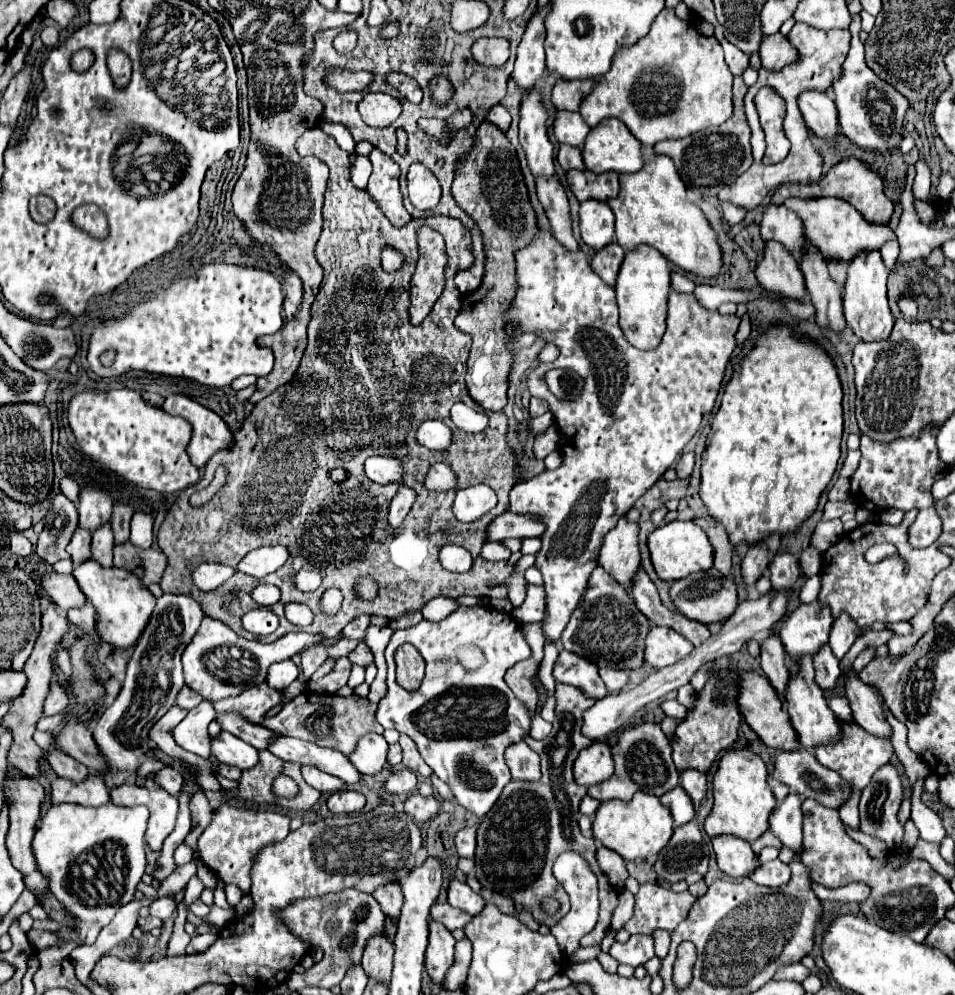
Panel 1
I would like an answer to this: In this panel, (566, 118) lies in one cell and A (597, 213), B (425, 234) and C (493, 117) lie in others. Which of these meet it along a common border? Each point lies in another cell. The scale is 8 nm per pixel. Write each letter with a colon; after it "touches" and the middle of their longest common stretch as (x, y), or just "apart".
A: apart
B: apart
C: apart

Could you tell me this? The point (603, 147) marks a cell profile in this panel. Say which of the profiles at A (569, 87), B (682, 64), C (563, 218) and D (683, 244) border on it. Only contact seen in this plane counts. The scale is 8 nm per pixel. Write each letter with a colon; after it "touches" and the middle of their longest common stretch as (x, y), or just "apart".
A: apart
B: touches (623, 123)
C: apart
D: touches (634, 171)

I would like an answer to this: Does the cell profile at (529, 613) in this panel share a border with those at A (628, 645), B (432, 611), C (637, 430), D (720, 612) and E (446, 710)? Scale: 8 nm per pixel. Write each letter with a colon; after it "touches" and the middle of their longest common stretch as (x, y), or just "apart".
A: apart
B: apart
C: touches (544, 603)
D: apart
E: touches (515, 619)

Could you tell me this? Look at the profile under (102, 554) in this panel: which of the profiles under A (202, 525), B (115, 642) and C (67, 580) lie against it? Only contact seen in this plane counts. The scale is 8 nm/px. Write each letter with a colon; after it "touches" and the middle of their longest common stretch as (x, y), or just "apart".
A: apart
B: touches (101, 564)
C: apart

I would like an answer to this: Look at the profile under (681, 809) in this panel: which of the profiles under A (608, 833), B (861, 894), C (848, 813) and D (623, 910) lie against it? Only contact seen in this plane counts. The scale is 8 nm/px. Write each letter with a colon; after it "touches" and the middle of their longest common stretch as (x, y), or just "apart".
A: touches (668, 810)
B: apart
C: apart
D: apart

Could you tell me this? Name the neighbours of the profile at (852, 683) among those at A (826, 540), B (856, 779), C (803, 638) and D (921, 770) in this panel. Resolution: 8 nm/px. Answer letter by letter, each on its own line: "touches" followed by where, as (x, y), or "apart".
A: apart
B: touches (870, 733)
C: apart
D: touches (882, 710)

